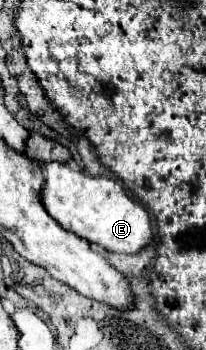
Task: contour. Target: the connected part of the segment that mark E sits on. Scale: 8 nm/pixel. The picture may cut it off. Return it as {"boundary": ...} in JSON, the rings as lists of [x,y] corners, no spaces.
{"boundary":[[[46,163],[46,181],[42,187],[42,203],[52,219],[56,219],[66,231],[76,233],[82,239],[98,243],[106,251],[114,253],[138,253],[152,239],[150,215],[128,197],[124,187],[104,175],[90,175],[88,171],[76,171],[68,163]]]}

